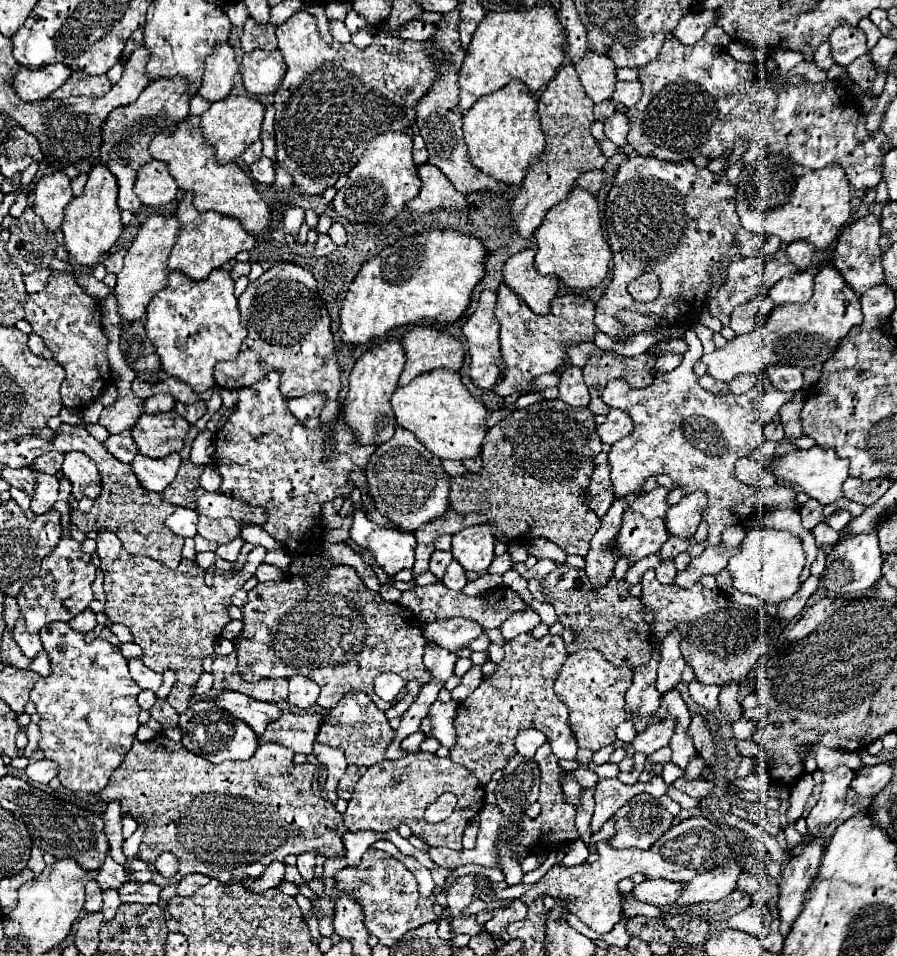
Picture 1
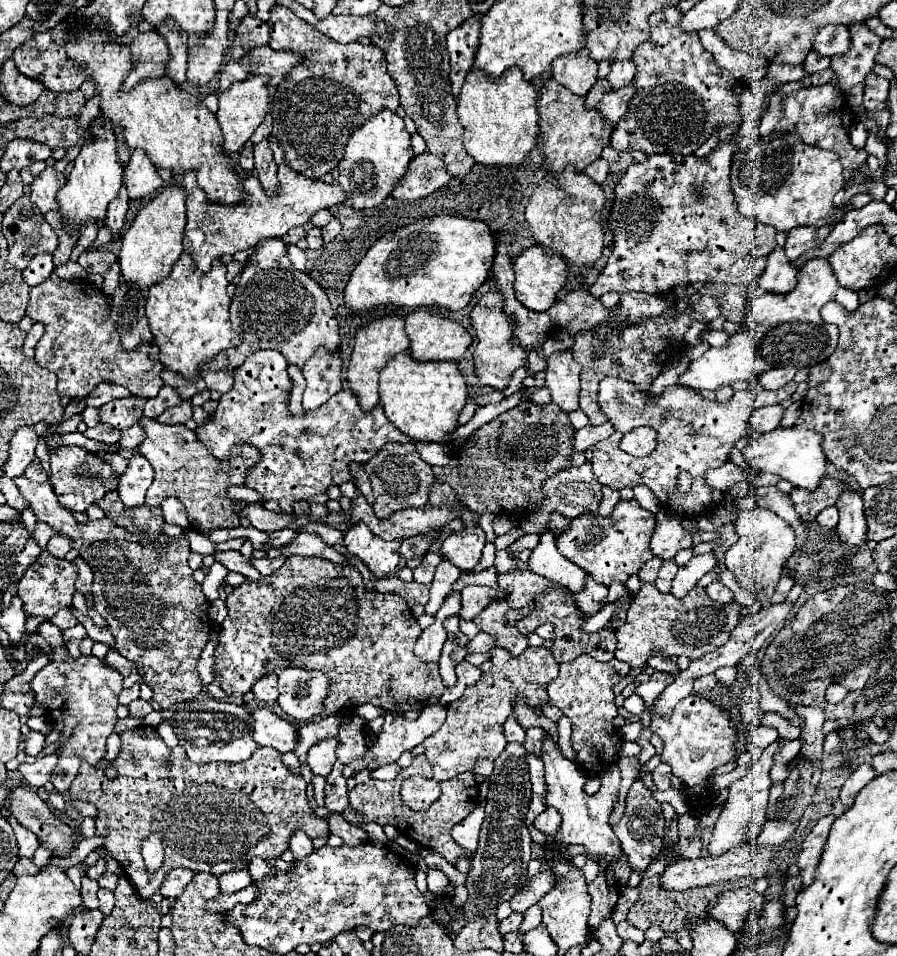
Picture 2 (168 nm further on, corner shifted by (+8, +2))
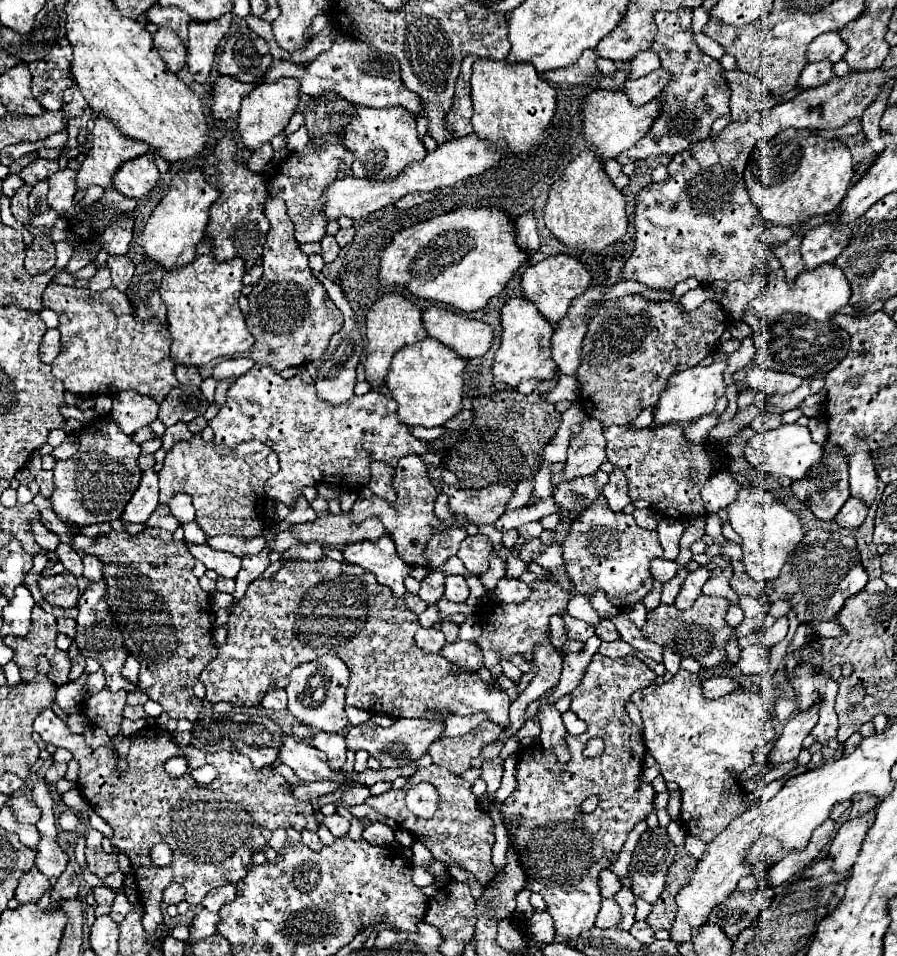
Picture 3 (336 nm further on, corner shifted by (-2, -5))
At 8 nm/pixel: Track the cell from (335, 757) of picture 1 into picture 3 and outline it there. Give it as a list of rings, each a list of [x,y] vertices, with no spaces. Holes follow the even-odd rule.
[[[316,733],[312,745],[328,755],[328,765],[332,771],[340,771],[346,763],[346,743],[342,733]]]

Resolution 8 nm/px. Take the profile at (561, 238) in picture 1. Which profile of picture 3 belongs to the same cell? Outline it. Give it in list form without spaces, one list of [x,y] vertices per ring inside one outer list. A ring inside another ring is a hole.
[[[582,151],[550,187],[550,197],[544,207],[544,225],[560,243],[576,251],[598,253],[616,243],[628,227],[624,195],[606,177],[600,161],[592,151]]]

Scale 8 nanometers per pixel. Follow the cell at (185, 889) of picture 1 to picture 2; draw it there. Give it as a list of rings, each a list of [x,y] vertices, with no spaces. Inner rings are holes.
[[[174,868],[164,876],[164,882],[160,886],[160,894],[164,898],[176,898],[178,894],[182,894],[182,890],[186,888],[186,884],[194,878],[194,872],[184,870],[184,868]]]

